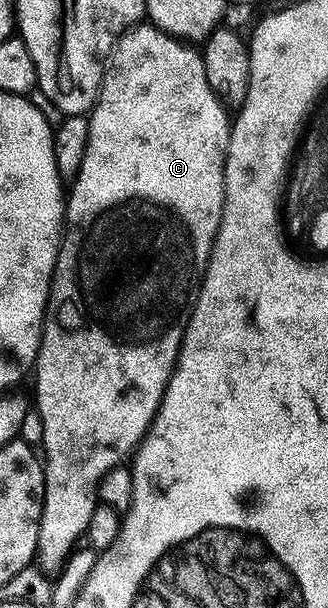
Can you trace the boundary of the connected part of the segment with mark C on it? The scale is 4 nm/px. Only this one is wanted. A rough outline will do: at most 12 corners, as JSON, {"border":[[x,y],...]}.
{"border":[[118,39],[38,349],[36,565],[162,403],[228,206],[193,45]]}

